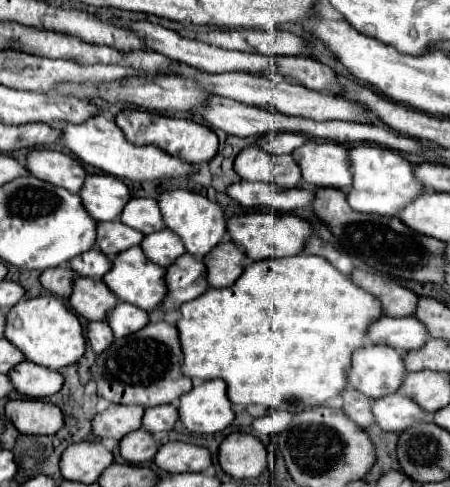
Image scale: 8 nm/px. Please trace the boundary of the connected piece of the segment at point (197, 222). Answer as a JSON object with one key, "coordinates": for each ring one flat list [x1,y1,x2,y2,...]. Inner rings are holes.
{"coordinates":[[180,188,166,190,158,196,158,206,166,228,170,228,174,234,180,236,186,252,192,254,194,258,204,258,226,234,226,218,222,208,200,194,194,194,190,190,180,190]]}

